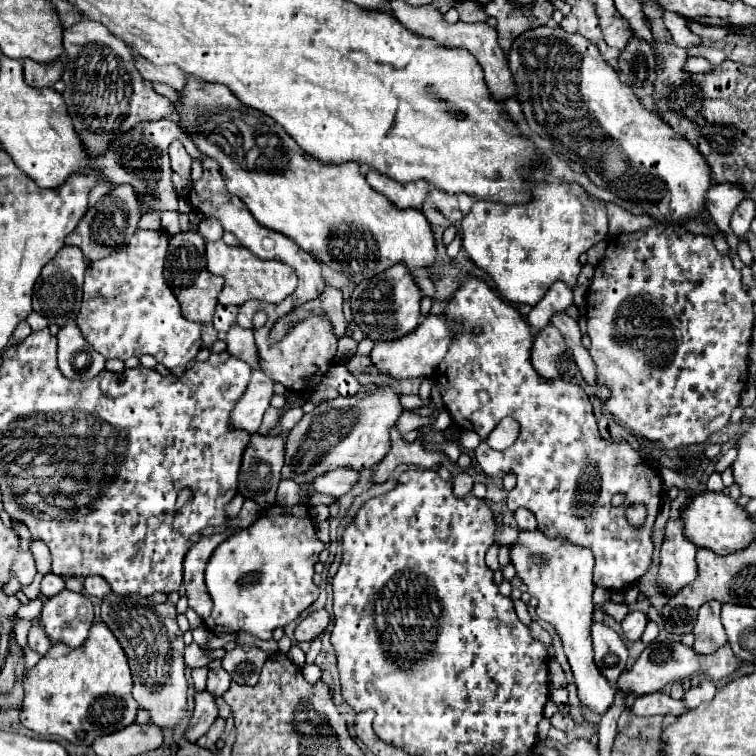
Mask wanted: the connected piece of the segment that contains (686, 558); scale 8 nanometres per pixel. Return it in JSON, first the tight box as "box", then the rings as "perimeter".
{"box":[660,522,698,592],"perimeter":[[[668,522],[660,550],[660,586],[678,592],[698,576],[696,546],[686,538],[682,522]]]}

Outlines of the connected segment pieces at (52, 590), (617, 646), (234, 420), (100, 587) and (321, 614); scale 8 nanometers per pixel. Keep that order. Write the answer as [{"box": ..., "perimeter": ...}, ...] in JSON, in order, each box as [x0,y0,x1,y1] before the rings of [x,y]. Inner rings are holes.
[{"box":[46,574,64,598],"perimeter":[[[48,574],[48,576],[46,576],[46,598],[58,594],[60,590],[64,590],[64,580],[62,580],[60,576]]]},{"box":[592,622,628,684],"perimeter":[[[600,622],[592,624],[592,640],[594,640],[596,666],[608,678],[608,682],[616,684],[620,672],[626,668],[626,660],[628,660],[626,644],[612,628]]]},{"box":[230,370,274,434],"perimeter":[[[252,370],[246,392],[230,412],[230,428],[254,434],[262,422],[266,408],[270,406],[270,398],[274,396],[272,386],[274,382],[262,370]]]},{"box":[84,576,110,598],"perimeter":[[[86,576],[84,578],[84,590],[90,596],[104,598],[110,592],[110,586],[108,586],[108,582],[102,576]]]},{"box":[296,610,330,642],"perimeter":[[[314,610],[310,612],[298,626],[296,626],[296,640],[304,642],[304,640],[314,640],[318,634],[322,634],[326,630],[330,622],[330,616],[326,610]]]}]

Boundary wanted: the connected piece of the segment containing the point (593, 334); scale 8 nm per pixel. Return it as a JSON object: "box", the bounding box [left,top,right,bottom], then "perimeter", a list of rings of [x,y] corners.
{"box":[586,228,754,450],"perimeter":[[[648,228],[644,232],[636,232],[630,236],[618,234],[608,242],[606,254],[596,266],[594,278],[588,288],[586,298],[586,320],[588,320],[588,336],[592,340],[590,356],[596,362],[598,368],[598,382],[606,388],[610,388],[612,398],[604,404],[606,410],[630,432],[658,444],[662,450],[672,450],[678,446],[690,446],[706,442],[706,438],[718,430],[722,430],[732,410],[738,406],[740,394],[748,384],[748,350],[750,350],[750,336],[754,326],[754,312],[752,312],[752,300],[742,290],[742,272],[732,266],[730,256],[720,254],[714,248],[714,242],[706,234],[692,234],[684,228]]]}

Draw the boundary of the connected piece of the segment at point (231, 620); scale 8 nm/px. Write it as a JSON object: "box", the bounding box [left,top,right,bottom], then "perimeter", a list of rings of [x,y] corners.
{"box":[204,506,324,640],"perimeter":[[[292,506],[284,514],[266,516],[262,514],[252,526],[226,538],[212,554],[206,568],[206,586],[212,596],[212,618],[204,620],[204,626],[212,634],[234,634],[248,632],[260,640],[270,640],[276,628],[282,628],[296,620],[302,610],[306,610],[318,598],[318,586],[312,582],[314,564],[324,544],[316,538],[316,528],[308,514],[308,506]]]}

